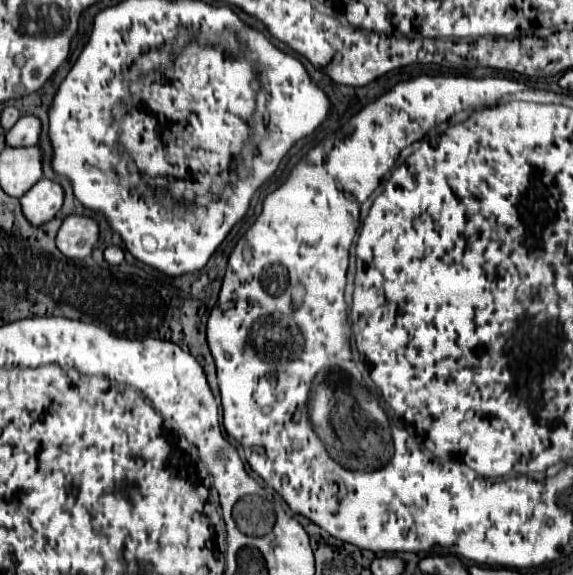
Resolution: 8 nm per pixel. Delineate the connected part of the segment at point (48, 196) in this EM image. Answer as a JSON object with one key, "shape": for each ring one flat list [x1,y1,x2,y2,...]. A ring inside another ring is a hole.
{"shape":[[47,178,39,180,27,194,21,198,21,210,31,226,43,226,49,222,59,208,63,206,63,188,57,182]]}

